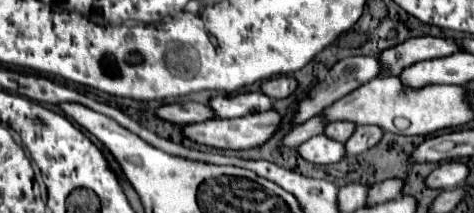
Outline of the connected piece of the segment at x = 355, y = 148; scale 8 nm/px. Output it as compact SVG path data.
M355 127L353 135L345 141L345 157L359 155L371 149L371 145L377 145L381 137L383 131L379 131L379 127Z

